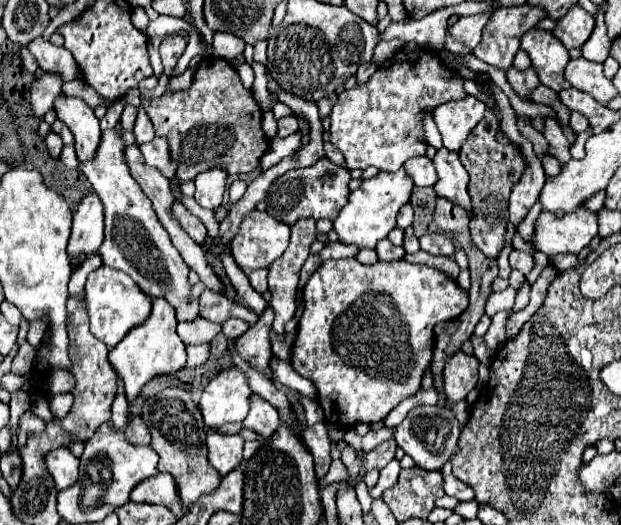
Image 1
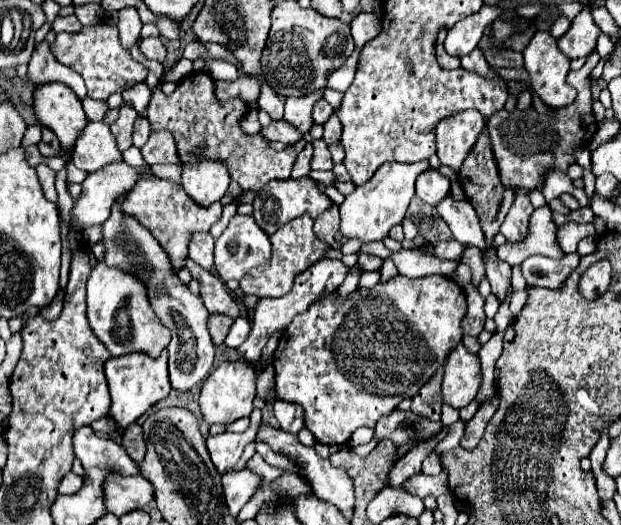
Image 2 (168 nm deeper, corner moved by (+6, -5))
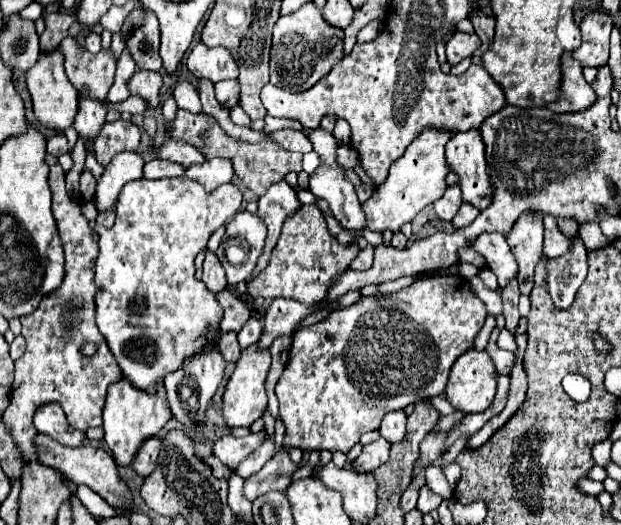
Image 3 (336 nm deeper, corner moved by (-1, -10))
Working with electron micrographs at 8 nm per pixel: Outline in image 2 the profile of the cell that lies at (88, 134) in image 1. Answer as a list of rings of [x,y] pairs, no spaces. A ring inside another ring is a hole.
[[[59,81],[43,83],[33,89],[33,111],[43,127],[49,127],[63,149],[73,149],[73,141],[85,125],[87,117],[83,113],[79,97]]]

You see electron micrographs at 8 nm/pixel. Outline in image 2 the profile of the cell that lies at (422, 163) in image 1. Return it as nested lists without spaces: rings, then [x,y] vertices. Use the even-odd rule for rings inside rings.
[[[429,169],[417,179],[417,197],[433,207],[437,207],[449,195],[449,191],[451,191],[449,179],[439,171]]]

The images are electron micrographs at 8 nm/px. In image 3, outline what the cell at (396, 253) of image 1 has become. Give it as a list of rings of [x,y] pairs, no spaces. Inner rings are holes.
[[[366,246],[358,252],[358,256],[354,258],[354,262],[350,264],[350,268],[354,270],[368,270],[374,262],[374,246]]]

